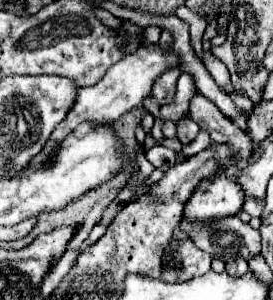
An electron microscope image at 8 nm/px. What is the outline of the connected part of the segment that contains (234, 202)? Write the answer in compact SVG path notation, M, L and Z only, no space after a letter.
M223 172L219 180L207 180L203 188L195 190L195 196L187 202L183 218L191 224L209 220L221 220L235 216L245 202L237 184L231 184L231 172Z

